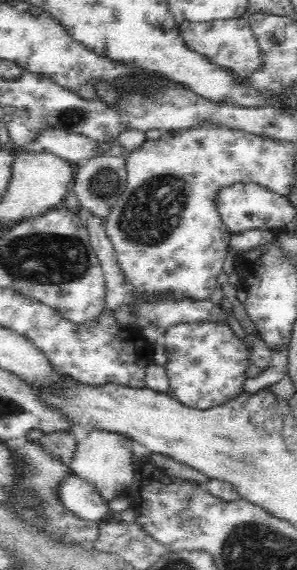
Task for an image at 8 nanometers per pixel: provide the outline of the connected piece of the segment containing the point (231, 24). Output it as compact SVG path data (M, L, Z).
M242 17L212 20L210 23L184 23L179 25L178 31L189 49L208 57L210 61L220 66L229 68L237 75L252 76L264 67L262 51L254 38L248 20Z

